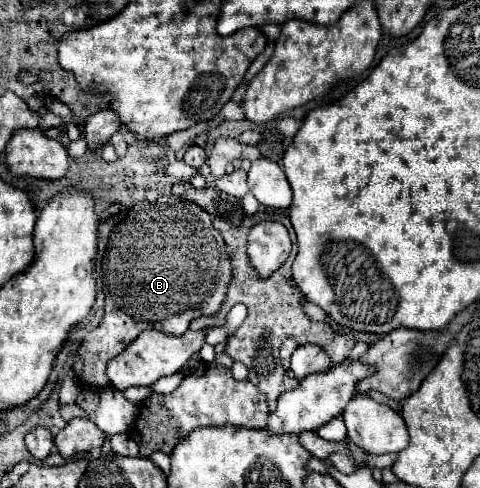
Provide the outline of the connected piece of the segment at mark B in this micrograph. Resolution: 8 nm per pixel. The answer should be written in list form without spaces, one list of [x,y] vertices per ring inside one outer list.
[[[159,197],[155,203],[135,203],[115,225],[109,235],[109,245],[103,257],[103,285],[105,285],[105,315],[75,353],[73,373],[87,389],[103,389],[109,385],[107,363],[119,355],[127,343],[145,329],[155,329],[171,335],[181,335],[189,323],[201,315],[215,315],[221,307],[231,279],[231,261],[225,251],[223,237],[215,231],[213,219],[199,205],[181,197]]]

